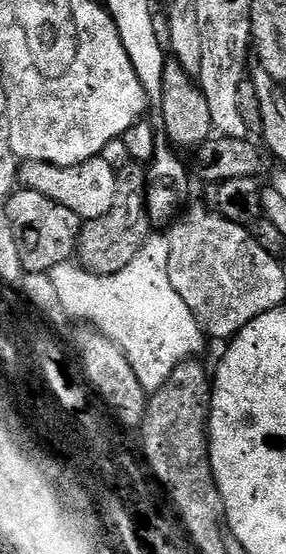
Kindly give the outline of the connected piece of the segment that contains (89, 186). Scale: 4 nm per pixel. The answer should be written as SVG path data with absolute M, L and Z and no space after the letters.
M100 158L63 168L52 166L48 162L28 160L18 170L18 184L22 188L44 194L44 198L52 198L52 202L60 202L60 206L68 206L68 210L82 217L83 221L106 216L108 210L112 210L112 198L116 198L119 179L119 173Z

